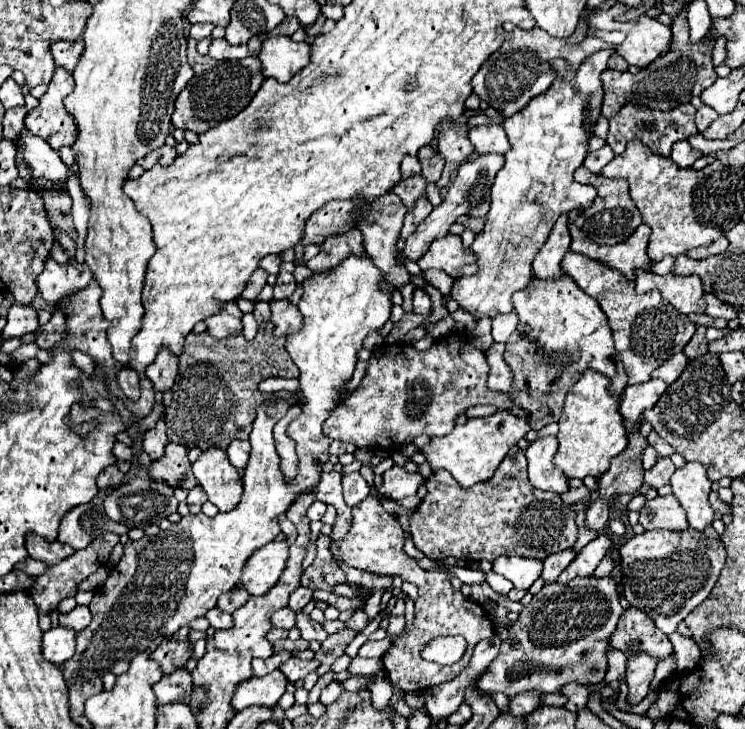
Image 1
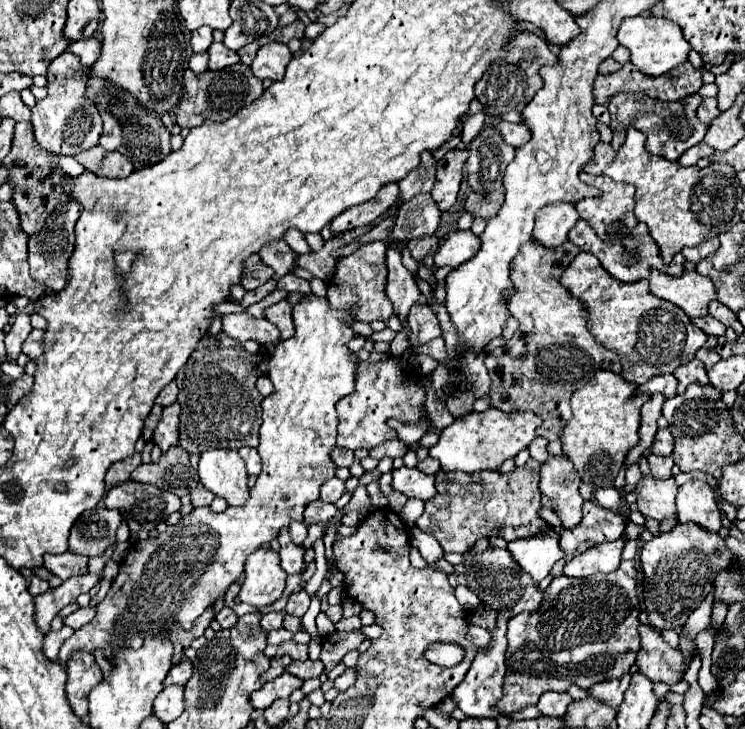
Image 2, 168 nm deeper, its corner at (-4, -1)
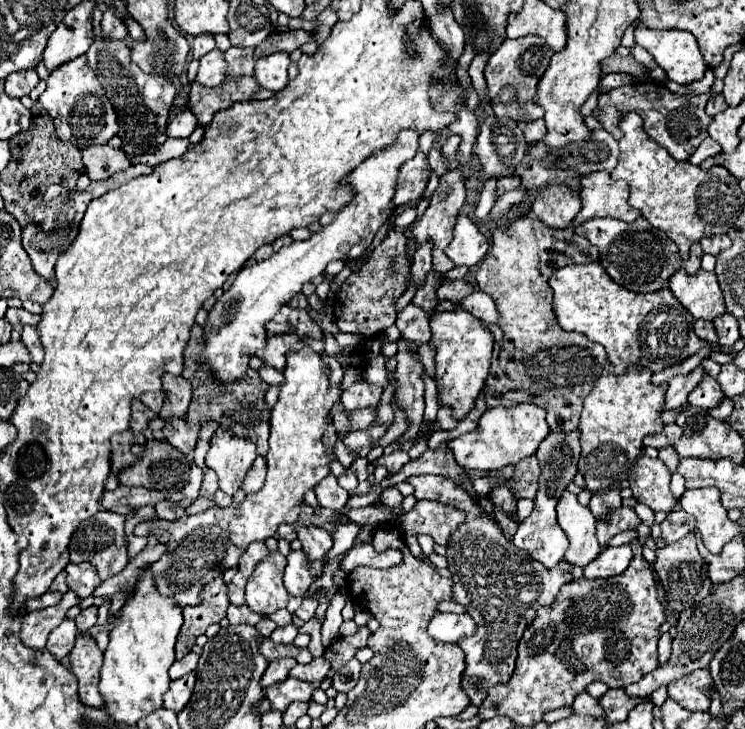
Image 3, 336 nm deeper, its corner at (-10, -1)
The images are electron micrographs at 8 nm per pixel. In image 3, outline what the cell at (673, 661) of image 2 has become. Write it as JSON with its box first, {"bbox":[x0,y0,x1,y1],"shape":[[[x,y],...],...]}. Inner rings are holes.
{"bbox":[668,671,712,711],"shape":[[[692,671],[668,685],[668,697],[690,711],[708,711],[708,687],[712,685],[710,671]]]}

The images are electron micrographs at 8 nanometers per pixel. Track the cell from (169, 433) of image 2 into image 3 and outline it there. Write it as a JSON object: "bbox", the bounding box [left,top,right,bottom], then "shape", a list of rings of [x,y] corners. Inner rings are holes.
{"bbox":[160,375,192,421],"shape":[[[164,375],[162,377],[164,383],[164,393],[166,393],[166,405],[160,411],[160,417],[164,421],[170,421],[174,415],[186,415],[188,405],[190,405],[190,397],[192,397],[192,389],[190,383],[186,383],[186,379],[182,377],[174,377],[174,375]]]}

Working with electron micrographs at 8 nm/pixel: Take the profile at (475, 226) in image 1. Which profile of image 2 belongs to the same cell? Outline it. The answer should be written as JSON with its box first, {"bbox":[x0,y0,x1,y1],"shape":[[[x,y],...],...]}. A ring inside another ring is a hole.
{"bbox":[466,189,504,219],"shape":[[[504,189],[492,191],[486,197],[482,197],[476,191],[472,191],[470,197],[468,197],[468,201],[466,201],[466,211],[470,211],[476,217],[492,219],[494,213],[502,207],[502,199],[504,199]]]}

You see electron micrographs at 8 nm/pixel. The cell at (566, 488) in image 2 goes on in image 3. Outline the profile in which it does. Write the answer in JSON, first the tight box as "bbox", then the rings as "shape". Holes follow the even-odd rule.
{"bbox":[558,491,600,567],"shape":[[[562,491],[558,499],[558,525],[570,539],[570,547],[566,551],[566,561],[586,567],[600,551],[600,543],[596,539],[596,519],[592,511],[578,503],[578,495],[572,491]]]}

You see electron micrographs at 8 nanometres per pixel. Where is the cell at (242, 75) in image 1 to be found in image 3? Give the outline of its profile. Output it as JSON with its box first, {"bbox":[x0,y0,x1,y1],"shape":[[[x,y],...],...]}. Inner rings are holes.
{"bbox":[188,77,258,127],"shape":[[[228,77],[218,87],[202,87],[198,81],[190,85],[188,109],[196,115],[198,127],[206,127],[212,115],[220,109],[232,107],[236,101],[254,101],[258,95],[258,83],[252,77]]]}

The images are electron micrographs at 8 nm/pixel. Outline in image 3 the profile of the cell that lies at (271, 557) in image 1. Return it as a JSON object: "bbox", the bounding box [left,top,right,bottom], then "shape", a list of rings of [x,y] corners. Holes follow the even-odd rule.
{"bbox":[246,551,288,615],"shape":[[[278,551],[262,559],[246,585],[246,605],[260,615],[270,615],[288,605],[288,591],[282,581],[286,557]]]}

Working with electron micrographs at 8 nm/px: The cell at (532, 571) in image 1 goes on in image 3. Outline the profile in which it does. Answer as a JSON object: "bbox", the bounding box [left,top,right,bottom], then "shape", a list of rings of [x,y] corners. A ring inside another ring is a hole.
{"bbox":[512,431,580,569],"shape":[[[572,431],[568,435],[564,433],[550,433],[544,443],[538,447],[536,451],[540,465],[542,465],[542,475],[540,475],[540,489],[538,495],[534,499],[536,507],[530,513],[530,517],[526,517],[524,521],[518,523],[518,531],[512,539],[512,543],[526,551],[532,559],[540,561],[546,569],[558,565],[564,559],[566,547],[568,547],[568,539],[564,535],[564,531],[558,527],[556,523],[556,503],[560,493],[568,487],[568,483],[574,479],[576,473],[576,465],[578,465],[578,457],[580,457],[580,443],[578,443],[578,431]]]}

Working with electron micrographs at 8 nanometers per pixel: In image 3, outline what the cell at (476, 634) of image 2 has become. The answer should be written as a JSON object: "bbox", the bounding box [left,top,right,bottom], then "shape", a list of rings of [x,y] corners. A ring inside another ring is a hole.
{"bbox":[428,613,476,643],"shape":[[[438,613],[428,625],[428,633],[444,643],[458,643],[460,639],[474,635],[474,629],[476,621],[468,613]]]}

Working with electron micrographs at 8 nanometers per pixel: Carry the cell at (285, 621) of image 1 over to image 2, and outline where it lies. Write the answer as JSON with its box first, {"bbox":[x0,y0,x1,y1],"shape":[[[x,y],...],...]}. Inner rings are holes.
{"bbox":[260,611,284,631],"shape":[[[278,611],[278,613],[266,613],[260,621],[260,627],[264,631],[272,631],[272,629],[280,629],[282,627],[282,619],[284,619],[284,611]]]}

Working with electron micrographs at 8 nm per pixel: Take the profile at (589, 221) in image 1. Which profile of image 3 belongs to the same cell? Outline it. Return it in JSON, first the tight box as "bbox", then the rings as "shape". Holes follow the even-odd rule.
{"bbox":[574,171,640,223],"shape":[[[598,171],[582,177],[582,211],[574,223],[582,223],[592,217],[612,217],[618,221],[636,221],[640,211],[628,203],[628,187],[622,181],[614,181],[609,172]]]}

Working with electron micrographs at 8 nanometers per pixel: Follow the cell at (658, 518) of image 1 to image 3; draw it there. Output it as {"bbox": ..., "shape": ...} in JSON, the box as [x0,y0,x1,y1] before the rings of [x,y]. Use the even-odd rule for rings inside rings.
{"bbox":[628,457,678,511],"shape":[[[638,457],[628,477],[634,499],[648,505],[652,511],[672,511],[678,499],[670,491],[670,471],[660,459]]]}

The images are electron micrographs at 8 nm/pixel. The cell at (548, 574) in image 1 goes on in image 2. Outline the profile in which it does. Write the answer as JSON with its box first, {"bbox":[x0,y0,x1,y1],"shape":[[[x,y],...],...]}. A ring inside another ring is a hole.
{"bbox":[560,501,626,555],"shape":[[[584,501],[582,513],[584,513],[584,519],[580,527],[572,531],[562,531],[560,535],[560,547],[564,549],[566,555],[572,555],[576,547],[586,539],[594,543],[604,543],[604,541],[616,541],[622,537],[626,521],[620,513],[604,509],[594,501]]]}

